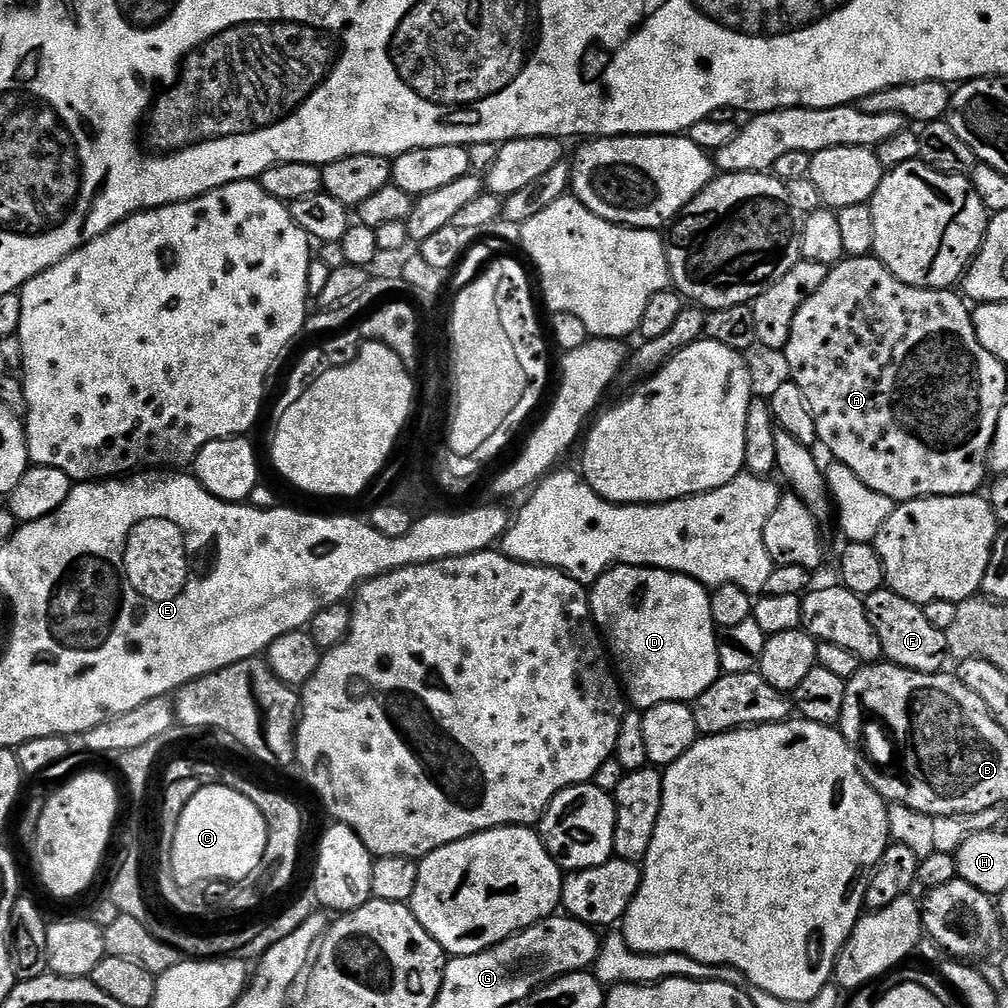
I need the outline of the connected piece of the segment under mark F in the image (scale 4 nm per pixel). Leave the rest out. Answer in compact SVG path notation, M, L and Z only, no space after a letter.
M887 586L874 590L863 601L866 618L870 618L870 626L874 626L878 642L882 642L883 659L887 663L915 672L939 672L945 667L944 660L949 659L946 634L926 619L921 605L902 598L902 594L894 594Z

